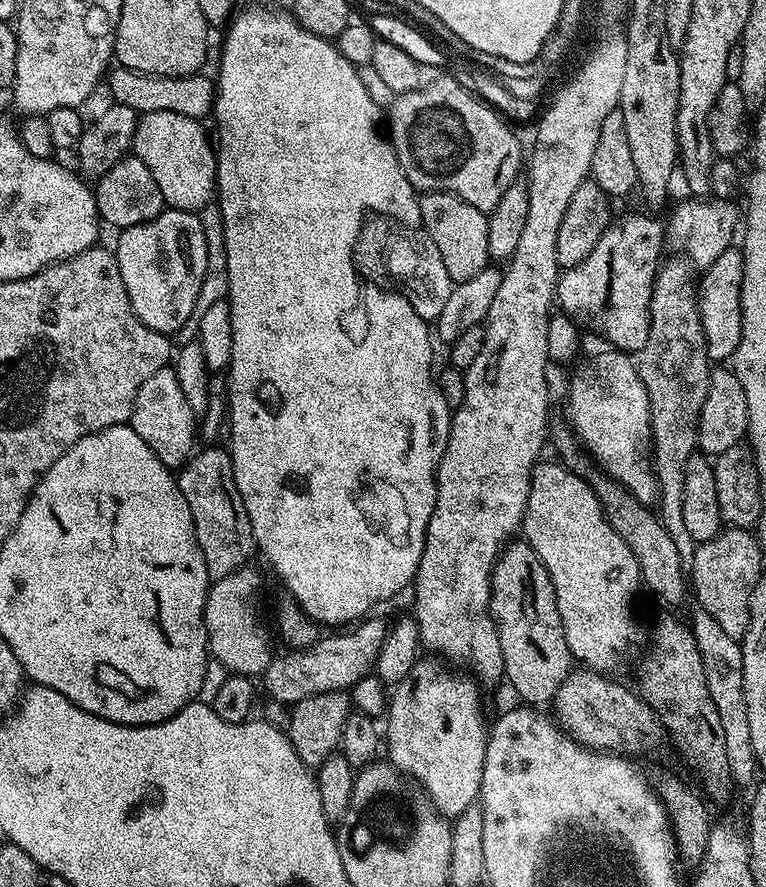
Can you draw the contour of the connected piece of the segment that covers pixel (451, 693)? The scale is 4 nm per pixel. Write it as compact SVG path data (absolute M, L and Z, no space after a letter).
M428 659L432 660L417 660L410 674L391 689L386 709L386 760L397 773L419 784L443 817L455 818L477 803L490 728L484 725L481 685L471 675L452 674L439 659Z

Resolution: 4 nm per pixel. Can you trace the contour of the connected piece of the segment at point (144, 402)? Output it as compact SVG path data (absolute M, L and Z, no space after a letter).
M169 366L158 370L158 374L150 374L150 378L146 378L146 382L142 382L142 390L138 390L134 402L130 427L136 431L138 438L142 438L142 442L146 442L146 446L150 446L152 453L169 470L179 470L188 463L188 459L194 455L194 449L197 447L198 413L192 409L190 402L186 402L186 394L182 394L182 386L178 386L175 367Z

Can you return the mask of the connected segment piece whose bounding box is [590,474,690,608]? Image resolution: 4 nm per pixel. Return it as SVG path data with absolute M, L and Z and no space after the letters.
M603 474L591 477L591 486L596 491L596 497L600 499L600 505L604 507L610 526L630 546L630 554L640 563L640 578L645 589L649 588L658 599L670 607L676 608L684 600L684 591L690 588L686 579L686 560L680 557L680 548L676 540L664 529L664 524L659 515L649 507L638 503L622 485Z

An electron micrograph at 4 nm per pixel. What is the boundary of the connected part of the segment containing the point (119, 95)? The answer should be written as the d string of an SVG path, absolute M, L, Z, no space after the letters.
M116 66L107 75L106 88L115 103L130 106L137 114L170 110L184 117L204 120L213 113L216 99L215 81L209 75L204 75L200 72L186 76L146 75Z

